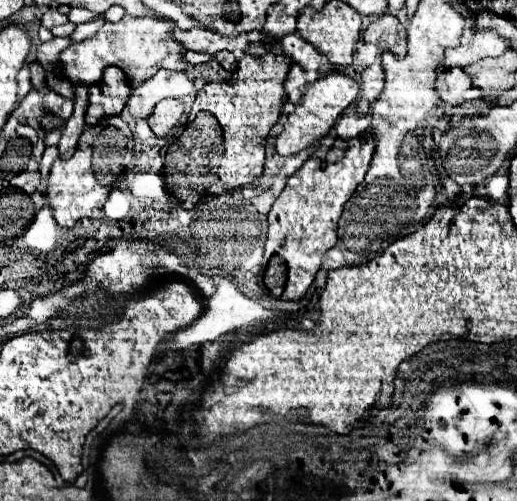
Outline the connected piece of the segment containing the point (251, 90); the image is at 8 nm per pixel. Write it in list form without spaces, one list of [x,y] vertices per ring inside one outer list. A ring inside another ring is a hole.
[[[265,41],[263,43],[267,53],[257,57],[257,55],[243,55],[237,63],[237,69],[233,71],[233,77],[229,81],[219,83],[206,83],[197,93],[195,99],[195,111],[209,111],[217,117],[219,125],[223,127],[223,159],[219,165],[219,181],[213,189],[213,193],[223,193],[227,189],[235,189],[241,185],[251,183],[257,175],[263,173],[263,161],[265,161],[265,139],[269,137],[271,127],[279,121],[281,107],[285,101],[285,77],[291,67],[291,57],[281,53],[281,43],[279,41]]]

